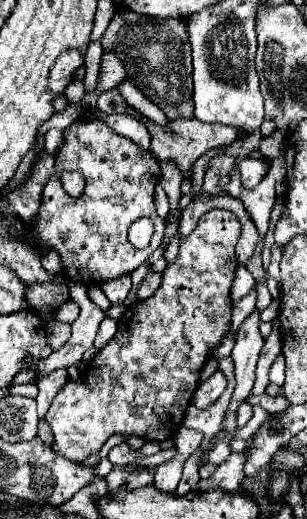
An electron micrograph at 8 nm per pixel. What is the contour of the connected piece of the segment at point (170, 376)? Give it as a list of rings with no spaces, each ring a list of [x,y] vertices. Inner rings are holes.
[[[210,210],[200,218],[196,230],[182,240],[174,264],[164,270],[160,288],[148,300],[138,300],[134,306],[126,308],[126,312],[118,320],[116,336],[90,360],[84,378],[80,382],[68,380],[54,396],[46,414],[46,422],[54,432],[52,450],[56,454],[80,464],[90,454],[96,454],[102,444],[118,432],[136,434],[150,442],[162,442],[178,432],[186,406],[198,386],[200,370],[230,326],[230,288],[234,270],[238,266],[234,256],[238,236],[240,222],[228,210]],[[184,324],[196,324],[196,338],[182,328]]]

